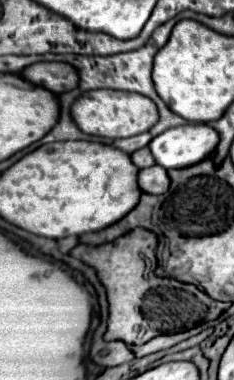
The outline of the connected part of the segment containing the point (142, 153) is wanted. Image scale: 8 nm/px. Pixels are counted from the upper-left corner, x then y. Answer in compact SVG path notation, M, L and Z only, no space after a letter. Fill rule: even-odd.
M145 146L145 148L141 148L141 150L137 150L137 152L133 152L133 154L131 154L131 158L133 158L133 162L135 162L139 168L147 168L147 166L153 166L153 164L155 164L153 154L149 152L149 148L147 148L147 146Z

